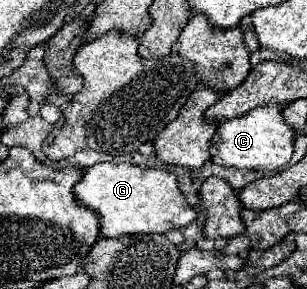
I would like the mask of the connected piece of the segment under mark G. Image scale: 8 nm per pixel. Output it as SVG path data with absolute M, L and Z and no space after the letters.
M98 163L88 167L74 185L76 199L100 215L102 237L128 233L166 233L180 229L198 217L178 187L178 177L166 169L144 167L134 163Z

